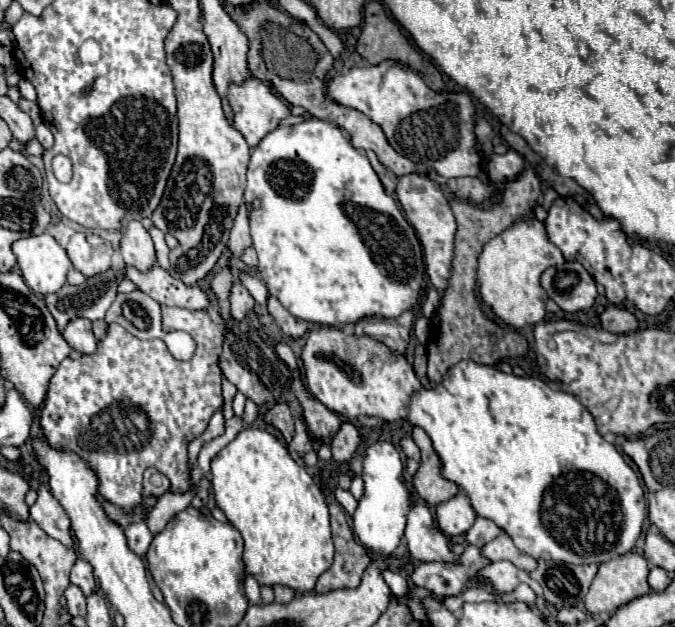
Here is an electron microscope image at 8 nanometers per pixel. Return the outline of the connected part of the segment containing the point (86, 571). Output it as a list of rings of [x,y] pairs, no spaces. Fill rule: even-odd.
[[[76,560],[74,566],[72,566],[72,572],[70,572],[70,582],[80,586],[82,592],[86,596],[90,596],[94,592],[94,586],[96,586],[96,580],[94,580],[94,574],[92,574],[92,566],[84,560]]]

